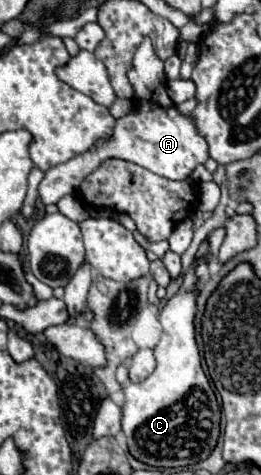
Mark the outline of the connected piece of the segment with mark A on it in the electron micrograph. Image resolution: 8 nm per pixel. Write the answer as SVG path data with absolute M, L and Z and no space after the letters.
M145 38L141 46L137 48L133 56L133 66L129 68L127 78L135 92L133 94L135 108L123 118L117 118L113 134L109 138L99 138L89 150L45 172L45 178L39 184L39 198L43 200L43 204L57 204L63 196L73 194L83 182L83 178L87 178L93 170L97 170L101 162L109 158L135 162L169 180L191 178L195 166L209 160L209 144L199 134L195 120L191 116L181 114L167 94L167 78L163 70L163 60L153 50L153 44L149 38Z

